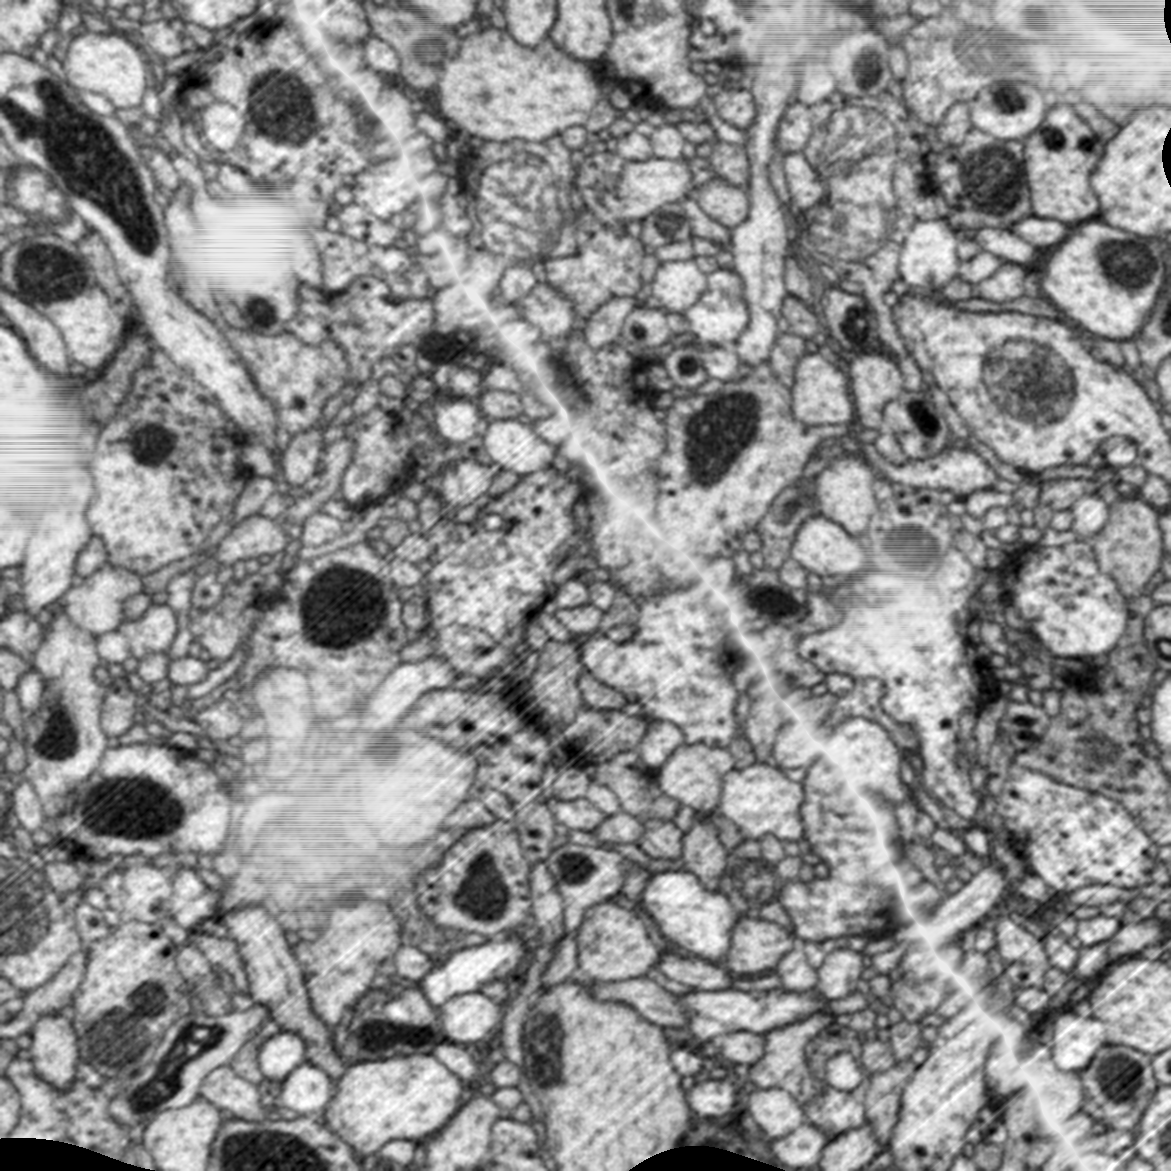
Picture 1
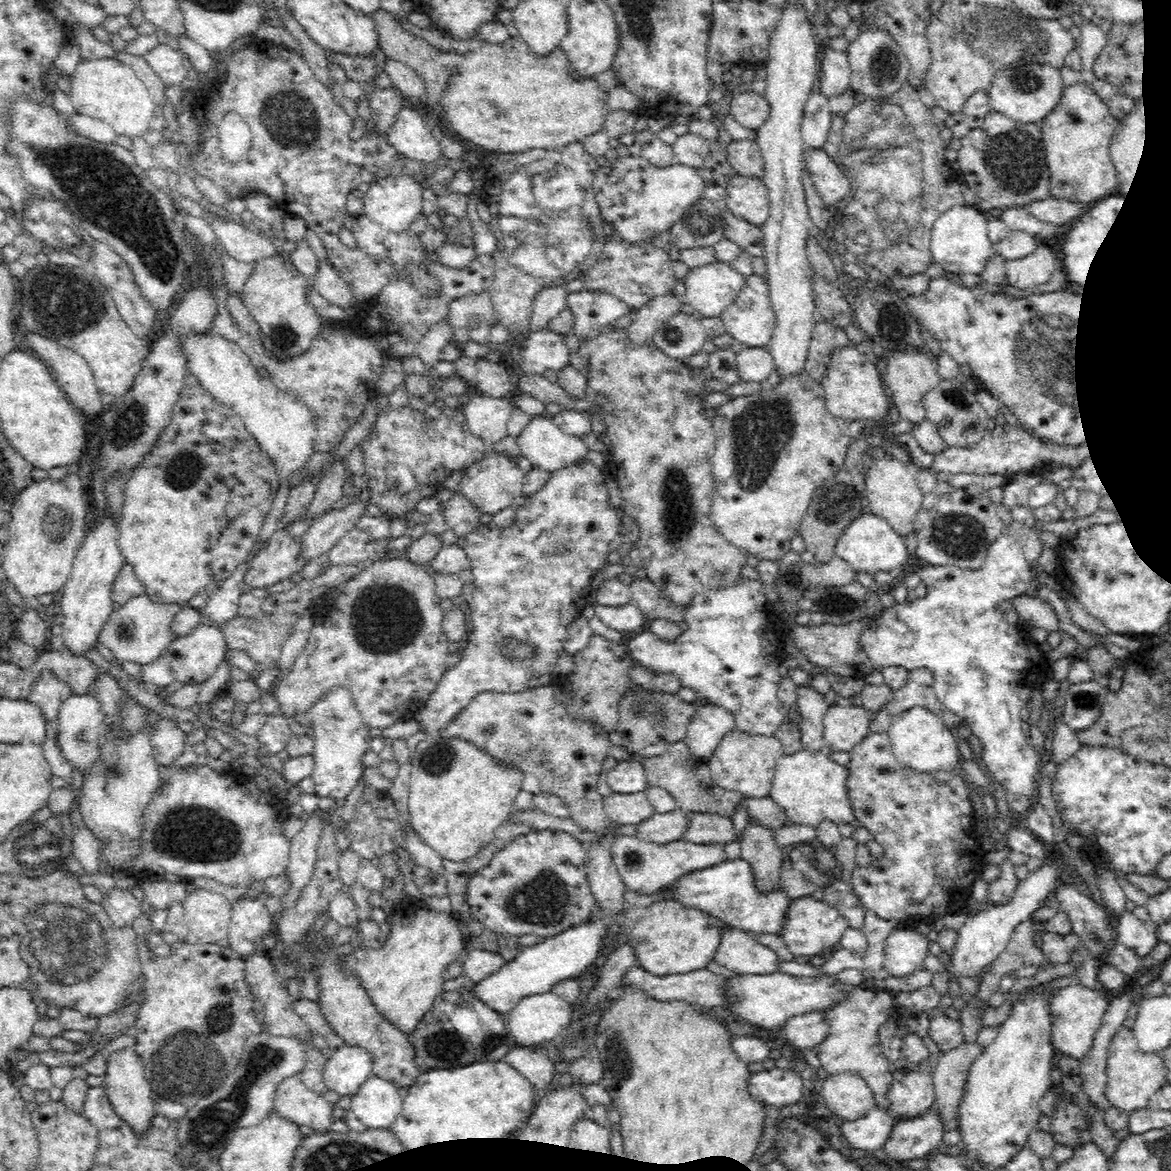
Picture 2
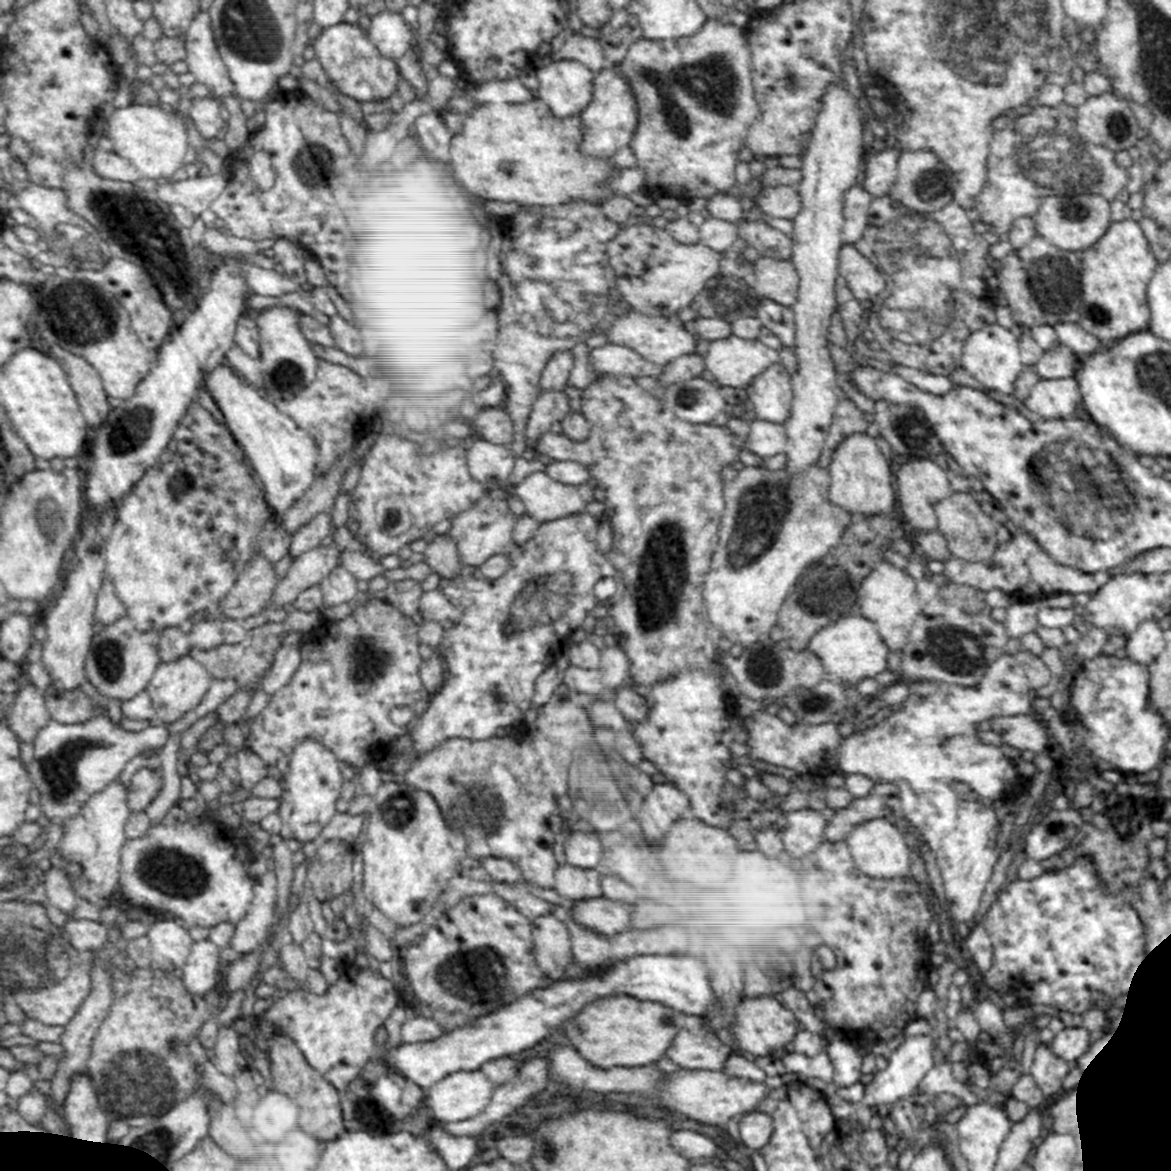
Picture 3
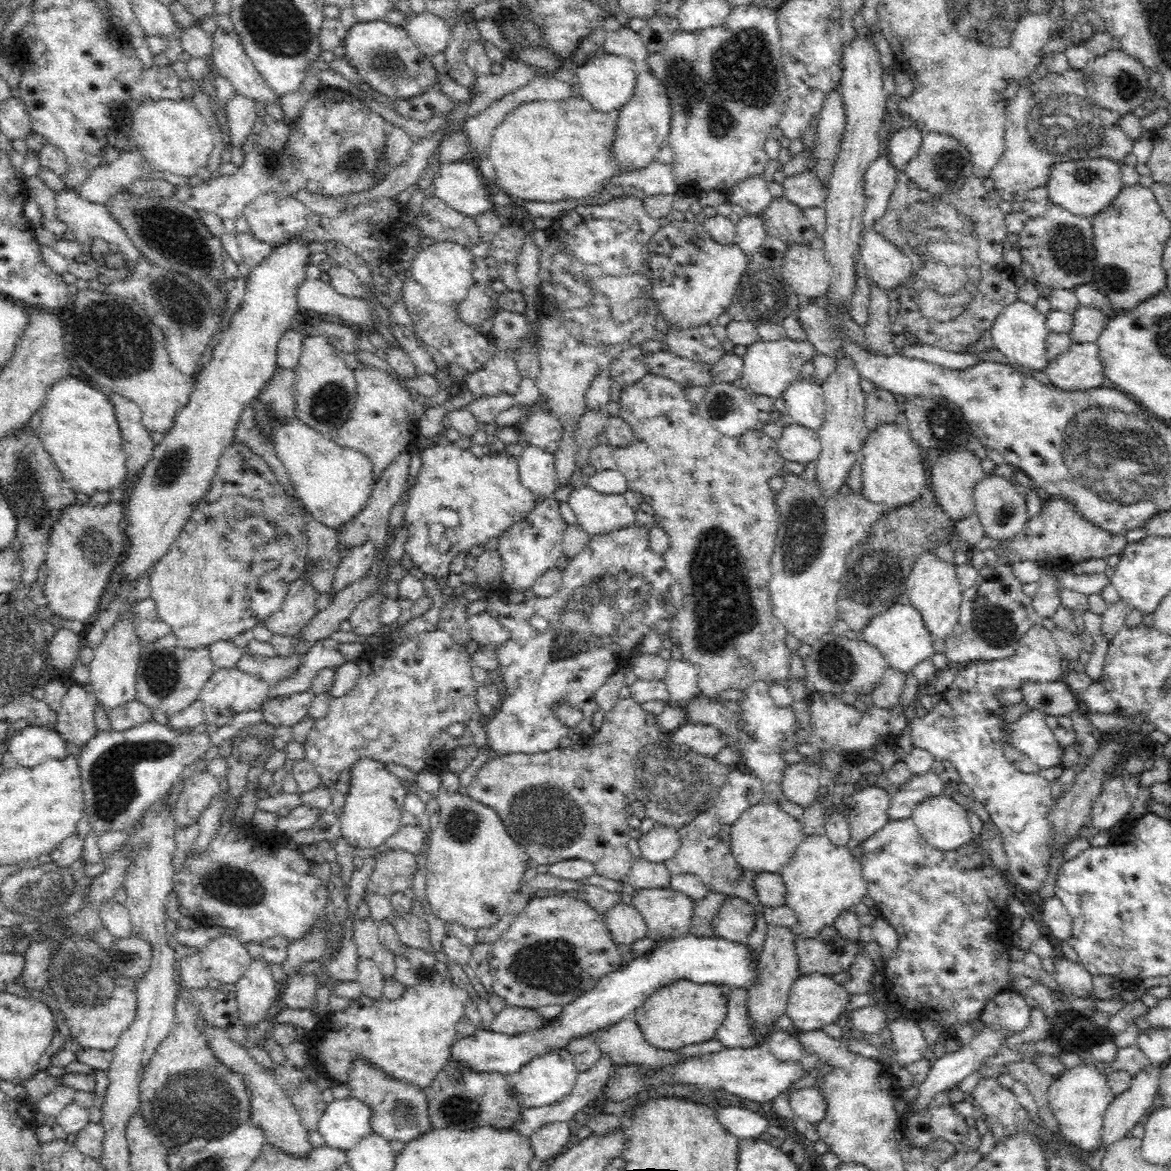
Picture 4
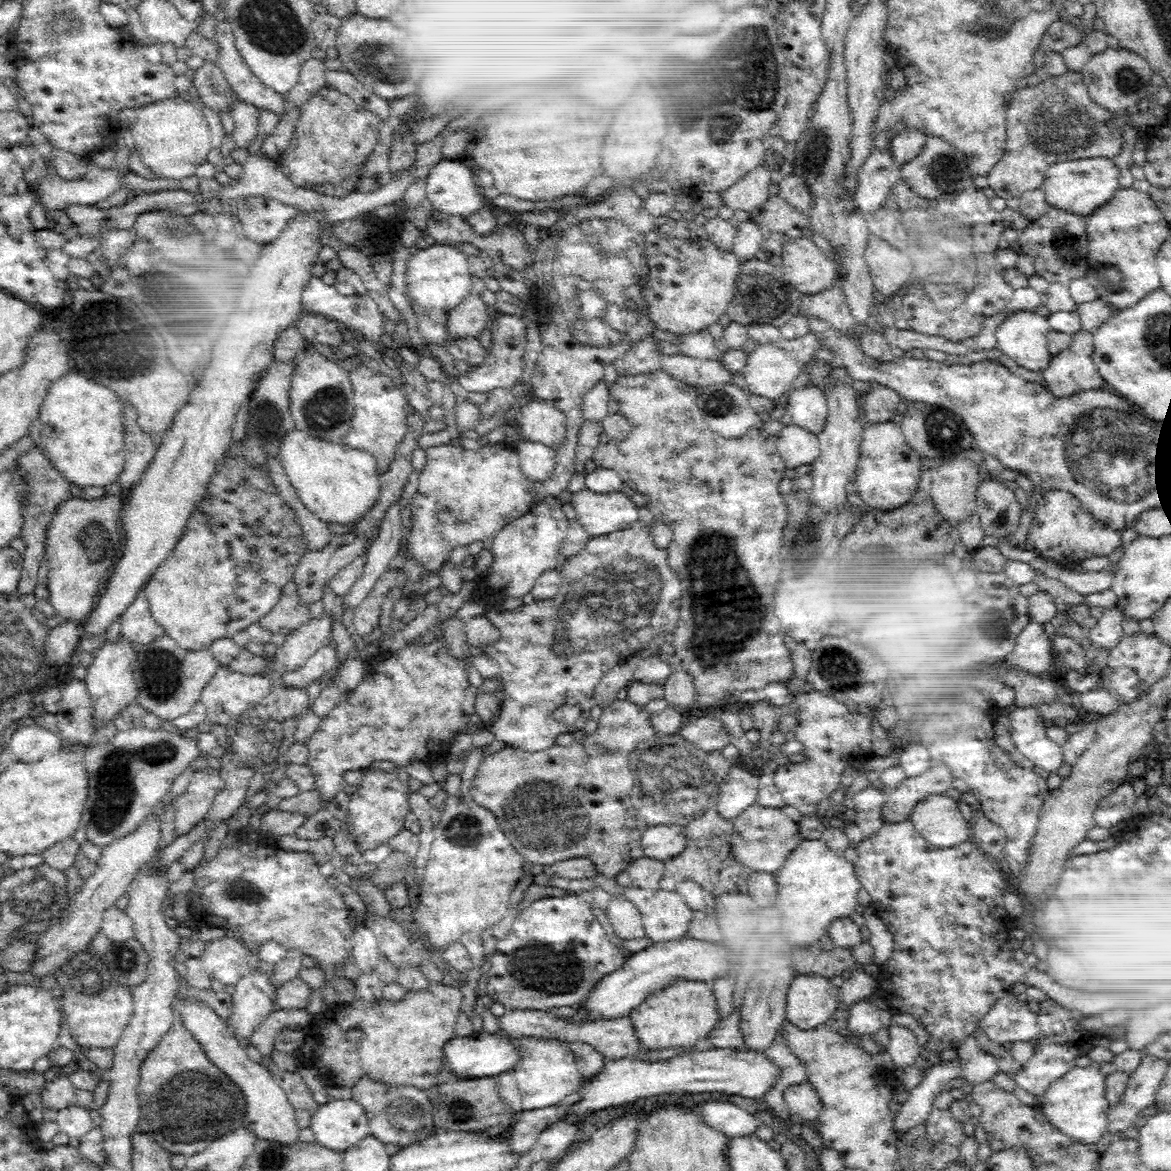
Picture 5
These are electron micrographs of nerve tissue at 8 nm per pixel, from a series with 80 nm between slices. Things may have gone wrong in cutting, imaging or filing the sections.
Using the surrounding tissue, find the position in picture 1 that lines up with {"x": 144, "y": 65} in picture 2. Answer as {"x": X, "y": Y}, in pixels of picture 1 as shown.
{"x": 138, "y": 41}

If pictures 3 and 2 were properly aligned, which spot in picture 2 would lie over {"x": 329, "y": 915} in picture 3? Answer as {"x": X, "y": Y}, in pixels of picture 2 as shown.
{"x": 377, "y": 866}

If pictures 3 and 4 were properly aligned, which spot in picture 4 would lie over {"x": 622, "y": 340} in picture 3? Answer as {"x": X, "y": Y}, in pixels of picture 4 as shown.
{"x": 662, "y": 347}

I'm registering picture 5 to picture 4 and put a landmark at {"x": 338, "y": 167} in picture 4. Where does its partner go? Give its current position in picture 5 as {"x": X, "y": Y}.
{"x": 338, "y": 167}

